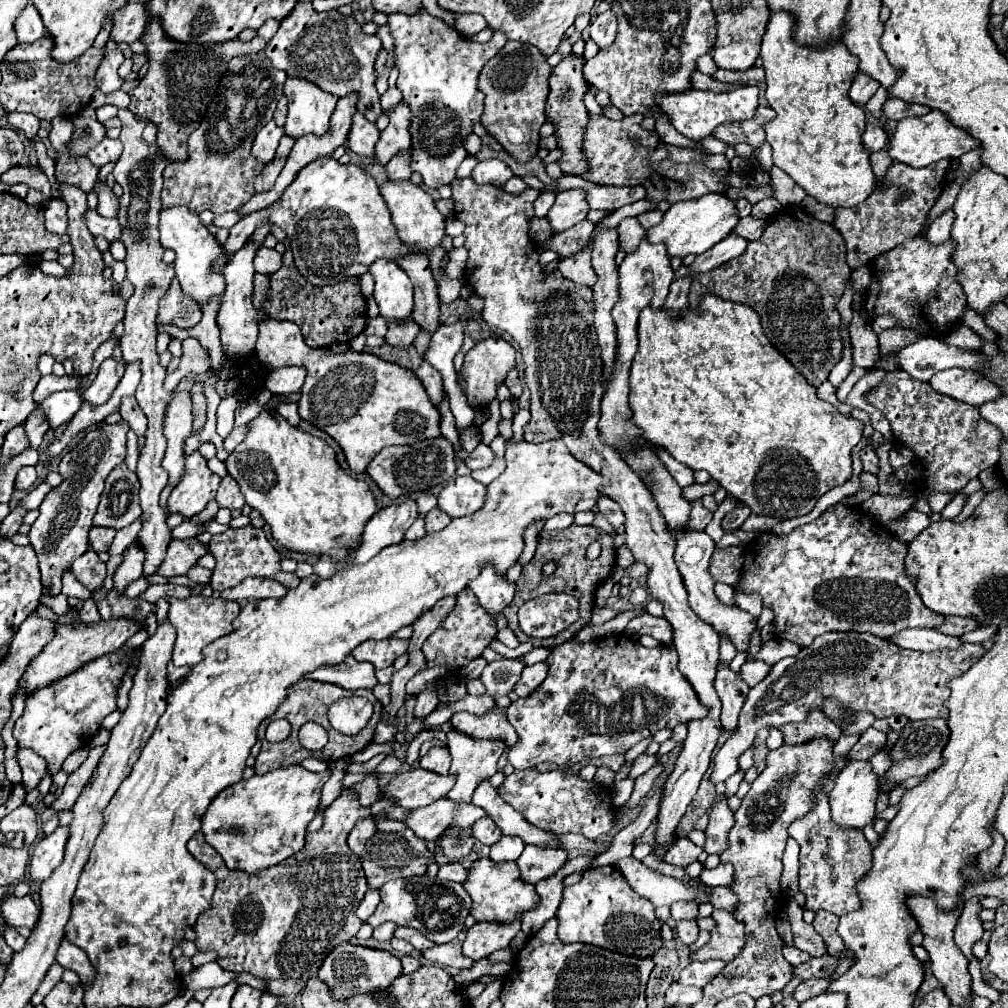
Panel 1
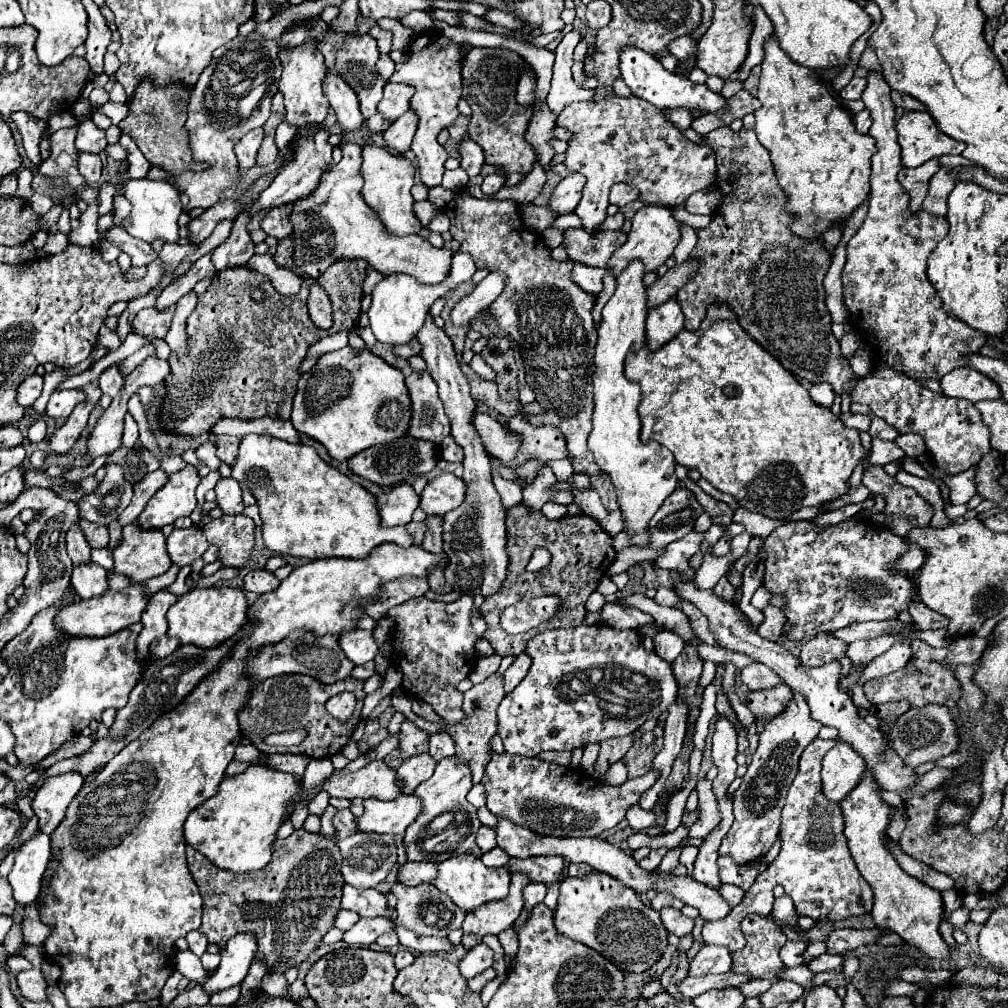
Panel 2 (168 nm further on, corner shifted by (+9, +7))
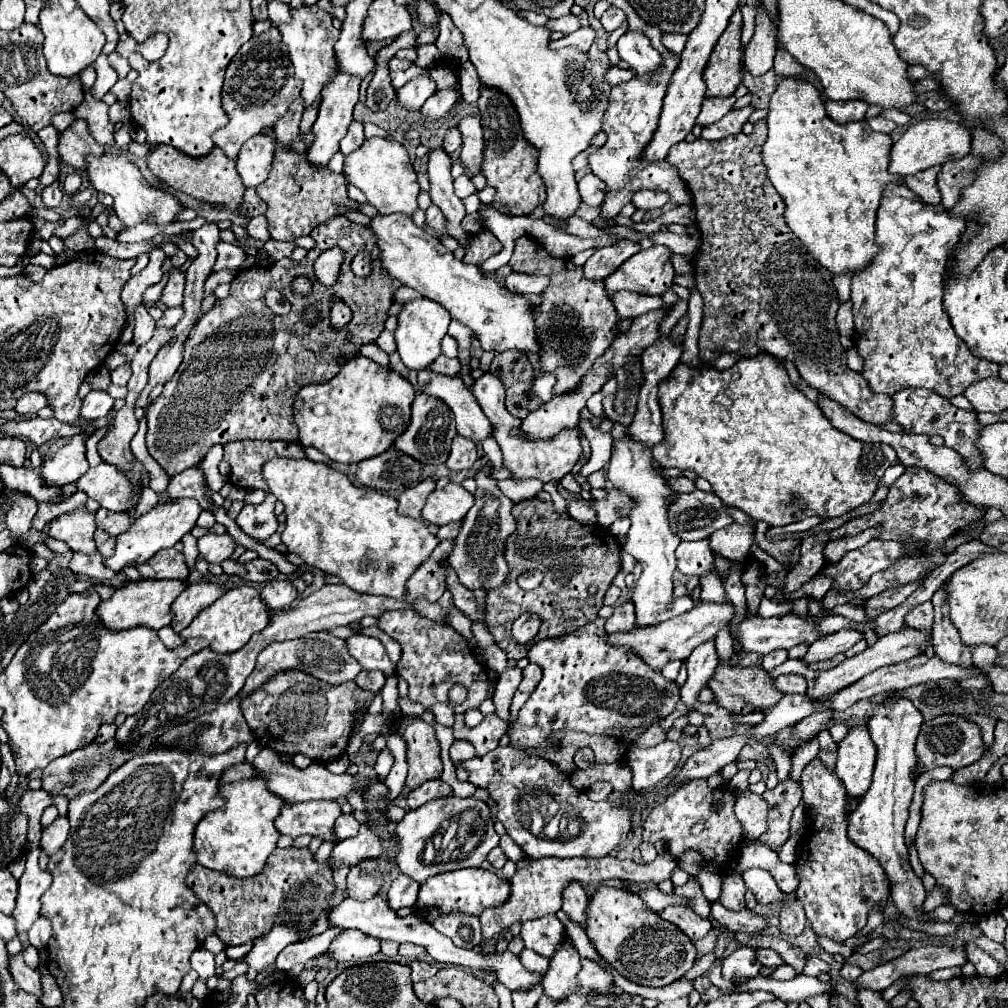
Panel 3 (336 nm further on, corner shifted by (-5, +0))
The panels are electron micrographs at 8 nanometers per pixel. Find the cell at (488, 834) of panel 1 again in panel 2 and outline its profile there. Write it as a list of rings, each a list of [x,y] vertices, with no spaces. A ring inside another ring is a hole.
[[[482,824],[480,830],[478,830],[478,836],[476,836],[476,844],[482,848],[482,852],[492,850],[496,846],[496,832],[494,832],[494,828]]]

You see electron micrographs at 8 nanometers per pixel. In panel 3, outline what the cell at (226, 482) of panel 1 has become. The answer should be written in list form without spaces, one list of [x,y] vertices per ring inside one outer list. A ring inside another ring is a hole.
[[[266,495],[266,499],[260,505],[246,505],[240,511],[236,523],[246,535],[266,541],[272,533],[276,533],[276,527],[278,527],[278,517],[274,515],[274,503],[276,503],[276,497]]]

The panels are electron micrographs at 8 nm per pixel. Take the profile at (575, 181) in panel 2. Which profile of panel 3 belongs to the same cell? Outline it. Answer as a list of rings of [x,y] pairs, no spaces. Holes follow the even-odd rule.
[[[588,173],[578,181],[578,191],[580,191],[580,197],[584,203],[598,207],[606,197],[606,183],[600,177],[596,177],[594,173]]]

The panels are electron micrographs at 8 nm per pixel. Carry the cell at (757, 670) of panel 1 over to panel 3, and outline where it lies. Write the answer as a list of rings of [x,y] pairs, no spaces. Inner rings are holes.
[[[780,675],[774,679],[774,685],[782,693],[806,693],[806,679],[802,675]]]

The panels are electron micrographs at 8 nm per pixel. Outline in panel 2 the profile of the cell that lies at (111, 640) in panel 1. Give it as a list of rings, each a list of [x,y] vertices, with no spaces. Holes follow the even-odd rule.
[[[132,584],[126,590],[114,592],[108,590],[108,594],[104,594],[104,598],[92,598],[92,600],[80,600],[78,604],[66,606],[58,612],[58,616],[54,618],[54,624],[60,628],[62,634],[72,636],[72,638],[104,638],[110,634],[116,634],[128,626],[132,626],[134,622],[140,622],[140,614],[146,608],[148,598],[144,596],[142,584]]]

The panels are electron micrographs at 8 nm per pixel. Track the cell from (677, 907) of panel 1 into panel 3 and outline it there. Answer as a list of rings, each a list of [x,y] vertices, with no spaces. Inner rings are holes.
[[[644,887],[638,891],[638,895],[646,903],[646,907],[650,907],[650,911],[654,911],[654,913],[660,913],[666,905],[686,905],[686,899],[682,899],[674,893],[666,895],[658,887]]]

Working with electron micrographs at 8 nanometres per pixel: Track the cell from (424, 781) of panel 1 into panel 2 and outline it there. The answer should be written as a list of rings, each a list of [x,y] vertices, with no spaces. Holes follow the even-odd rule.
[[[372,760],[368,766],[358,772],[336,772],[326,784],[324,790],[330,796],[338,798],[378,798],[394,800],[402,796],[402,784],[396,776],[396,770],[390,768],[384,760]]]

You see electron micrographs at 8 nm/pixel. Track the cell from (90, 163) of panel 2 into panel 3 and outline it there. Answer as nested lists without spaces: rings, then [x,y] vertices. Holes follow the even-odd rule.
[[[76,119],[68,129],[60,133],[58,155],[64,163],[82,171],[82,157],[86,157],[86,153],[98,155],[98,153],[104,153],[104,147],[92,139],[92,135],[88,133],[86,121]]]

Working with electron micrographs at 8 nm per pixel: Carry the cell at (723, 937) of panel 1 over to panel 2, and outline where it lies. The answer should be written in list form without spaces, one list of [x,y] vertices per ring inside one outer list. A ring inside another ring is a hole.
[[[816,738],[802,754],[798,774],[788,788],[788,798],[782,808],[780,840],[782,848],[778,858],[758,874],[752,888],[744,894],[744,900],[720,920],[706,920],[702,926],[704,944],[726,946],[730,952],[744,948],[744,936],[740,932],[740,920],[748,914],[768,916],[772,910],[772,888],[782,884],[786,894],[792,896],[798,916],[810,916],[814,920],[830,918],[832,922],[850,916],[870,914],[872,910],[872,888],[860,876],[856,862],[848,850],[844,836],[844,816],[840,806],[832,806],[820,790],[820,762],[824,754],[836,746],[838,740]]]

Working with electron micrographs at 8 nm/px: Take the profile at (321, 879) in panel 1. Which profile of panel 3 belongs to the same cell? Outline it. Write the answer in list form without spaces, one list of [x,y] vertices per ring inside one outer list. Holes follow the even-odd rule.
[[[308,847],[274,849],[266,867],[248,879],[226,877],[210,869],[206,871],[202,865],[194,865],[186,877],[186,885],[212,909],[216,917],[216,935],[226,945],[240,945],[250,939],[258,939],[276,923],[294,925],[300,931],[300,937],[306,939],[308,929],[314,925],[334,891],[330,869],[326,869],[326,863],[316,863]]]

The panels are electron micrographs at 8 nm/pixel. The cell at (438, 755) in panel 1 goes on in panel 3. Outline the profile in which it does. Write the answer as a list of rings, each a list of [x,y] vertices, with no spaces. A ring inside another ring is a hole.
[[[428,781],[426,785],[410,791],[406,801],[410,809],[418,809],[420,805],[434,801],[434,799],[442,799],[442,797],[452,797],[452,787],[442,781]]]

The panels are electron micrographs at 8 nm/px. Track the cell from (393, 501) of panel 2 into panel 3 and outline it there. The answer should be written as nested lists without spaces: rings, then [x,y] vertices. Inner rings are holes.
[[[426,477],[422,481],[418,481],[416,485],[408,487],[402,491],[402,495],[398,497],[400,503],[400,513],[406,517],[414,517],[420,519],[420,511],[422,505],[426,503],[426,497],[436,489],[436,477]]]

